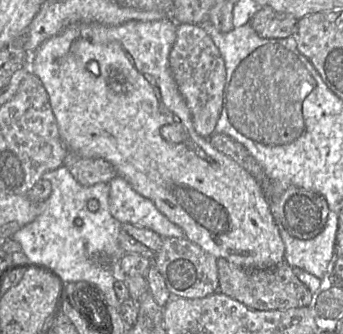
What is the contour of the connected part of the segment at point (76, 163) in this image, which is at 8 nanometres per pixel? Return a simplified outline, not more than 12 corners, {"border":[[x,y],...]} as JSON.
{"border":[[68,152],[63,165],[82,186],[109,183],[118,176],[100,158]]}

